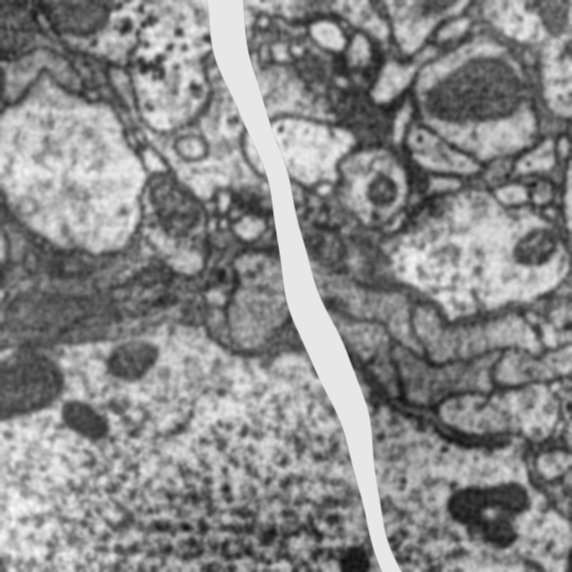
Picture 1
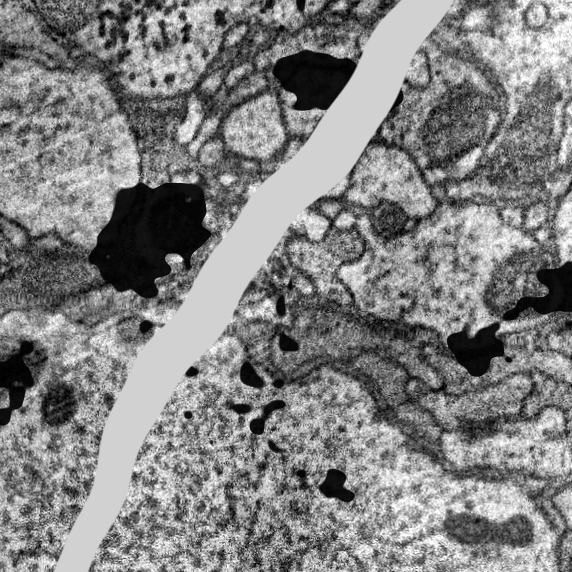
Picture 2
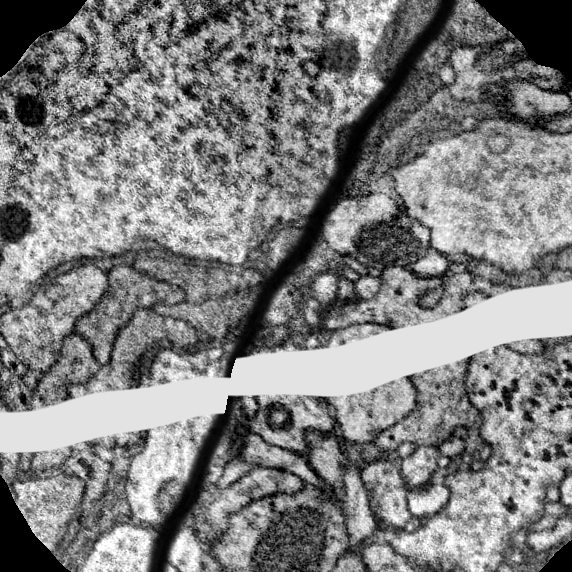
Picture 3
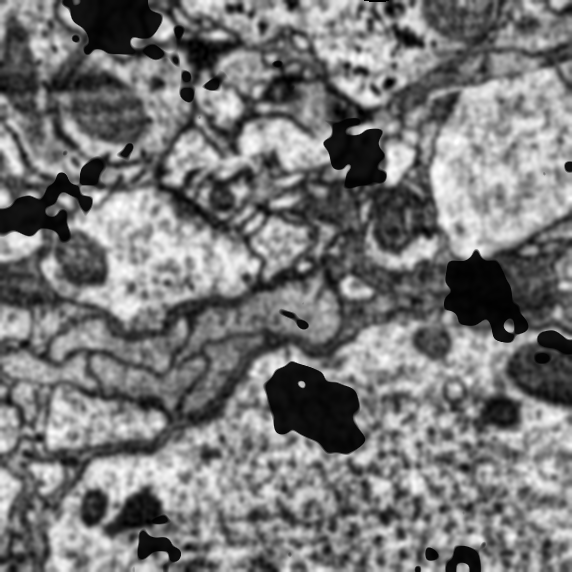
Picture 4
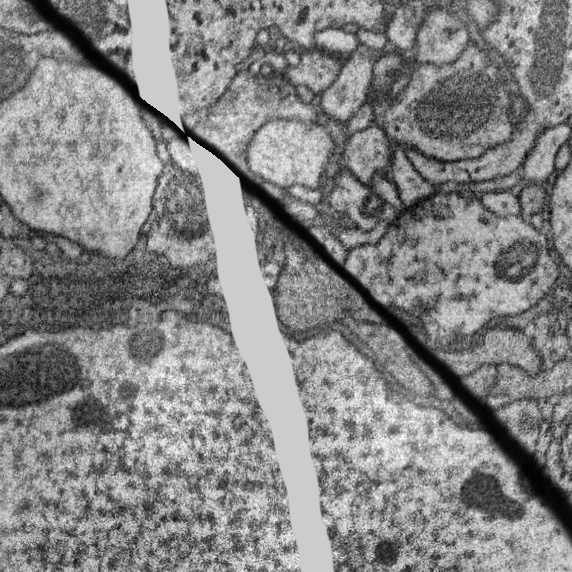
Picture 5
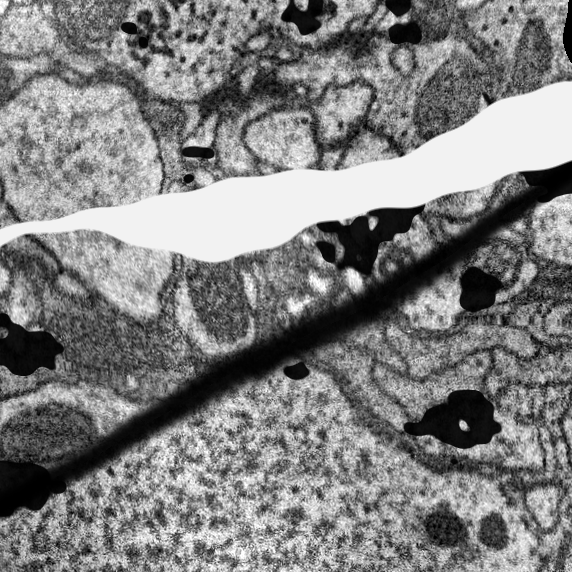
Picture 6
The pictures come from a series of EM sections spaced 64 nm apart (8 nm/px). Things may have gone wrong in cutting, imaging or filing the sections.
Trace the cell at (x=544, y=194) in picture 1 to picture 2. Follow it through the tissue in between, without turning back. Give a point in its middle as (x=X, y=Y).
(x=534, y=216)

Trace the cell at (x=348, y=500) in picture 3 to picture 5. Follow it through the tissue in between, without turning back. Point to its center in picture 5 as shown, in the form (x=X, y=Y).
(x=362, y=119)

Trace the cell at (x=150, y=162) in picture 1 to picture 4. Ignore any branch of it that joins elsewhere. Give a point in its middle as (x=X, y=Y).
(x=399, y=158)

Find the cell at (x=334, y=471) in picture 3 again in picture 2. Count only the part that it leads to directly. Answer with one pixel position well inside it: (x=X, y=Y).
(x=382, y=173)

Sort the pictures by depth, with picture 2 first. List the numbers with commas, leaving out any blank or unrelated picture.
2, 6, 4, 5, 3, 1

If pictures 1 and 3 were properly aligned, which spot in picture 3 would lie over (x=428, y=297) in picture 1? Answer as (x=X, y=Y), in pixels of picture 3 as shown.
(x=199, y=356)

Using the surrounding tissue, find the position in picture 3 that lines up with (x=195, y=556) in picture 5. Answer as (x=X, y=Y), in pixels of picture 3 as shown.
(x=153, y=8)

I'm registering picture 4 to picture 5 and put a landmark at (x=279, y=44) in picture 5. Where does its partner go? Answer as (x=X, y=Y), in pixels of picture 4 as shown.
(x=283, y=44)

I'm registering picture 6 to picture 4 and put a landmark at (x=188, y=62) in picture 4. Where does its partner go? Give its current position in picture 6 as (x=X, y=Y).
(x=374, y=62)

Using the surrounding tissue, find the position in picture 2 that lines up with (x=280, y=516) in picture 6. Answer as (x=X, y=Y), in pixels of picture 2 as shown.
(x=295, y=518)

